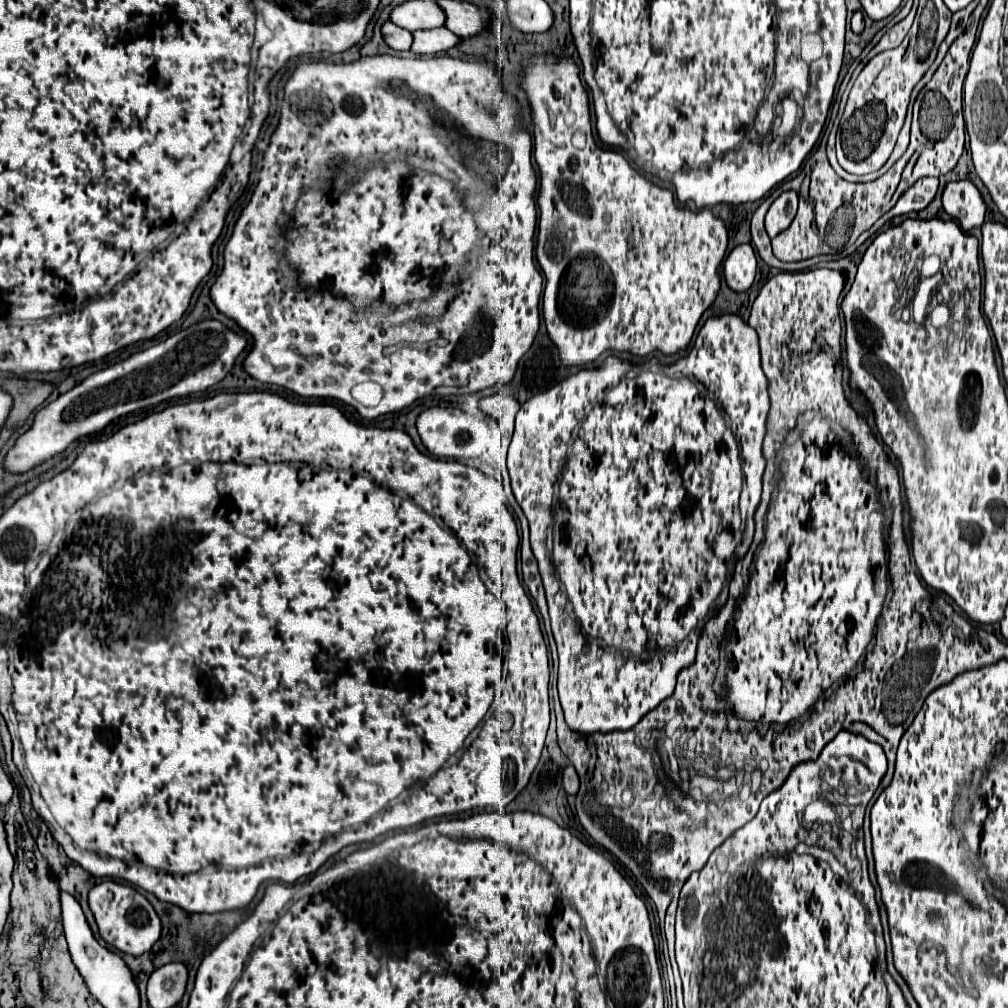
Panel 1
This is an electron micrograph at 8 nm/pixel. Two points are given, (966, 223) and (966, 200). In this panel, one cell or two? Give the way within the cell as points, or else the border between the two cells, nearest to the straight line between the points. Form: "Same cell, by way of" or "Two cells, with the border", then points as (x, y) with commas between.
Same cell, by way of (970, 219)

